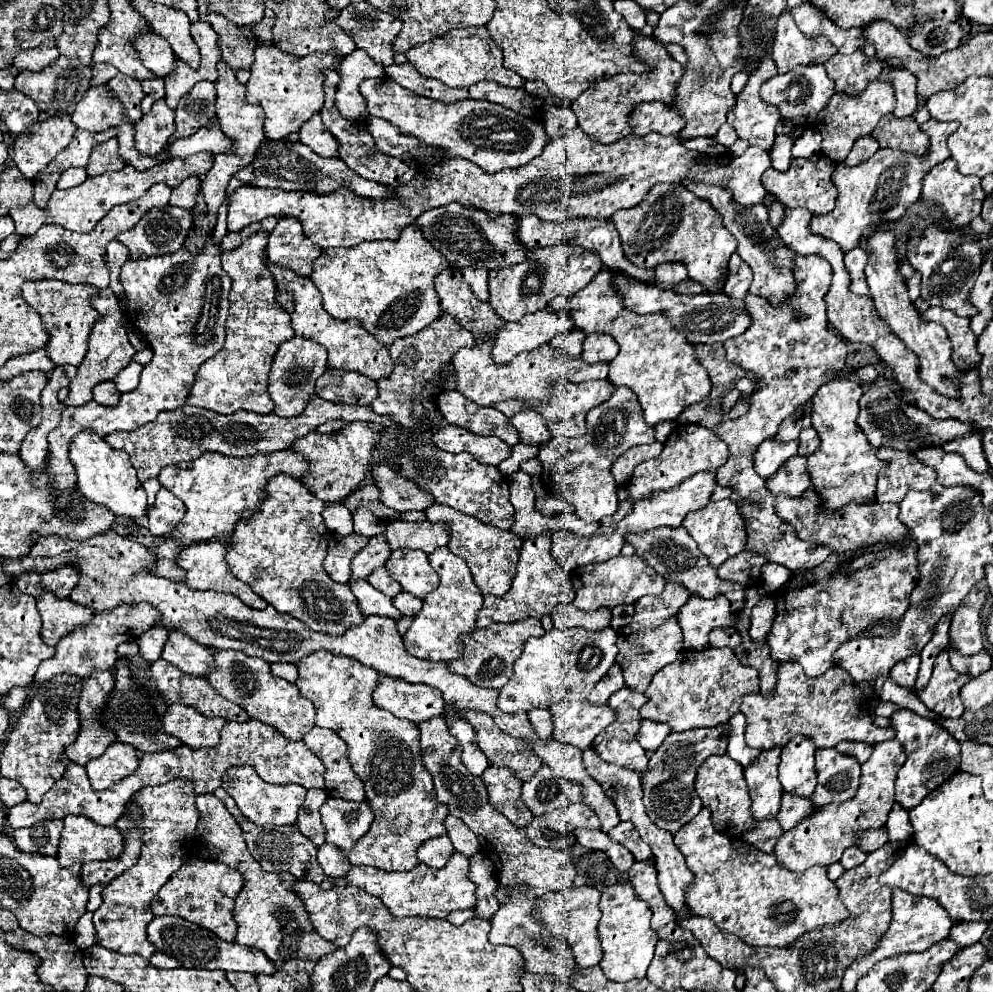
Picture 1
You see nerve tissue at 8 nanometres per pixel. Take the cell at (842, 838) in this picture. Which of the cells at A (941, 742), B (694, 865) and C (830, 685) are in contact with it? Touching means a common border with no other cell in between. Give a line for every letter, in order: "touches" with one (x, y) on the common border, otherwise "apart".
A: touches (900, 768)
B: touches (795, 870)
C: touches (883, 740)

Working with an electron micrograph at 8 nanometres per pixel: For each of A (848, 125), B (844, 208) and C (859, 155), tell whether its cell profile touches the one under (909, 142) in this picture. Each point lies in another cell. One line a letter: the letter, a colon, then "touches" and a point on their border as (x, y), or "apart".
A: touches (879, 121)
B: touches (911, 153)
C: touches (876, 139)

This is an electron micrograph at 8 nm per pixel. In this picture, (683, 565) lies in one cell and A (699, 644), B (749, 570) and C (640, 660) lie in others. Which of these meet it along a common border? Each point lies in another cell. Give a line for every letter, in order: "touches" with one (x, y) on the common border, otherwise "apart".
A: touches (717, 597)
B: touches (729, 580)
C: touches (680, 584)

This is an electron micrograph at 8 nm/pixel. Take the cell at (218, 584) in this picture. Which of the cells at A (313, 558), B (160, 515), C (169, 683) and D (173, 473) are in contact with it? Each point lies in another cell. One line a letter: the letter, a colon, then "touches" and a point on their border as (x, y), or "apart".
A: touches (240, 578)
B: apart
C: apart
D: touches (190, 546)

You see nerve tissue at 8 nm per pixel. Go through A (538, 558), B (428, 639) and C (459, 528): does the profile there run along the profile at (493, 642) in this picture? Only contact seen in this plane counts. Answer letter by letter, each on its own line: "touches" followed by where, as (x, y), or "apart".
A: touches (509, 622)
B: touches (462, 645)
C: apart

